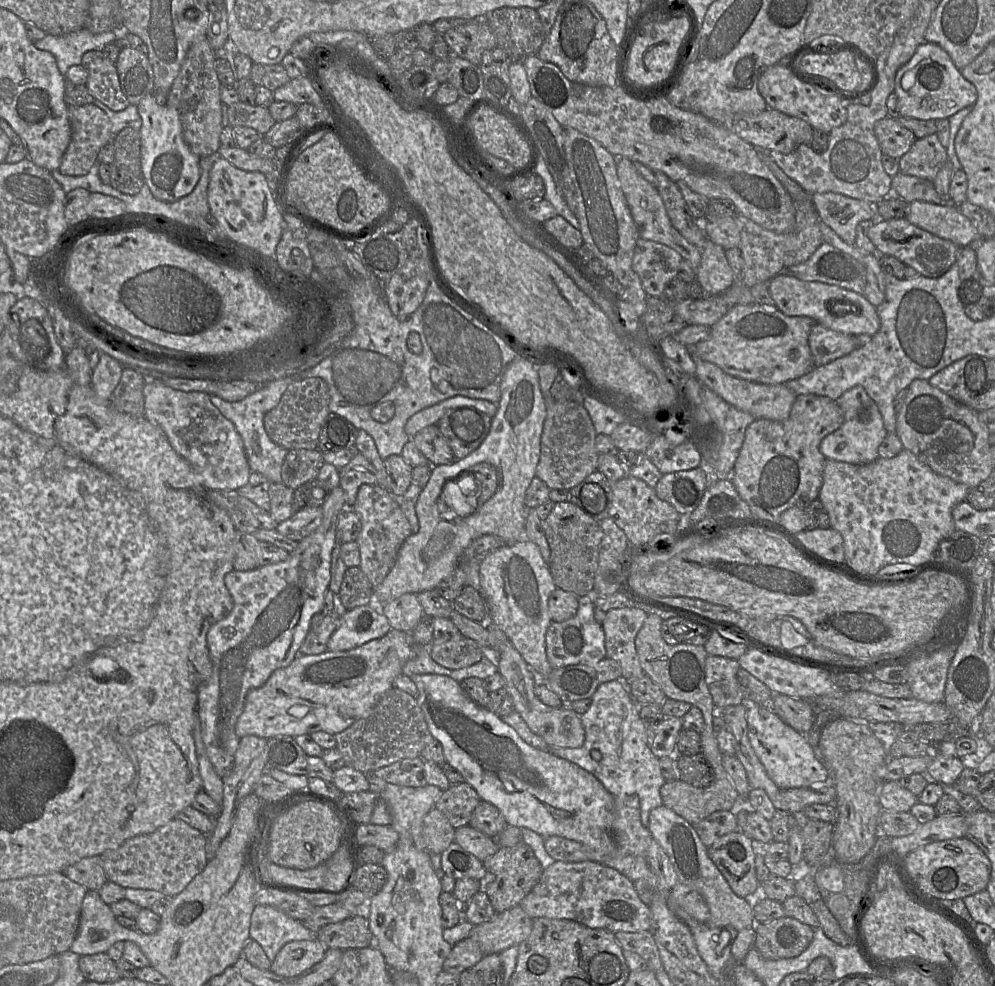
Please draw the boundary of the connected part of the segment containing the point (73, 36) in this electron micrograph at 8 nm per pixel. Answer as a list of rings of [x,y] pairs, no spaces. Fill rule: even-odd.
[[[82,28],[60,36],[46,34],[43,39],[32,41],[32,43],[36,49],[50,52],[55,57],[58,70],[65,77],[71,66],[81,64],[82,56],[85,52],[90,50],[102,51],[105,45],[114,43],[117,34],[118,30],[92,33],[88,29]]]

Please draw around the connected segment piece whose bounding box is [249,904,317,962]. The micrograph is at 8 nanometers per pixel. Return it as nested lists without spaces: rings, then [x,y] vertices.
[[[261,904],[254,907],[249,934],[250,939],[258,942],[271,962],[285,944],[317,939],[317,932],[308,929],[302,922],[273,906]]]

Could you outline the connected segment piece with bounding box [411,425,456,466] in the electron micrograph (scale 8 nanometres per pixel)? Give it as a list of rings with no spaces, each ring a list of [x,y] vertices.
[[[437,425],[422,429],[411,439],[418,450],[429,460],[431,466],[451,465],[456,461]]]

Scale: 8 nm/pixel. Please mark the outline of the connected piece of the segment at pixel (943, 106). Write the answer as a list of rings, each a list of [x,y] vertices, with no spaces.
[[[926,41],[919,45],[912,58],[897,70],[894,92],[897,95],[900,116],[920,120],[949,119],[959,110],[974,105],[977,100],[976,87],[963,77],[949,54],[938,44]]]

